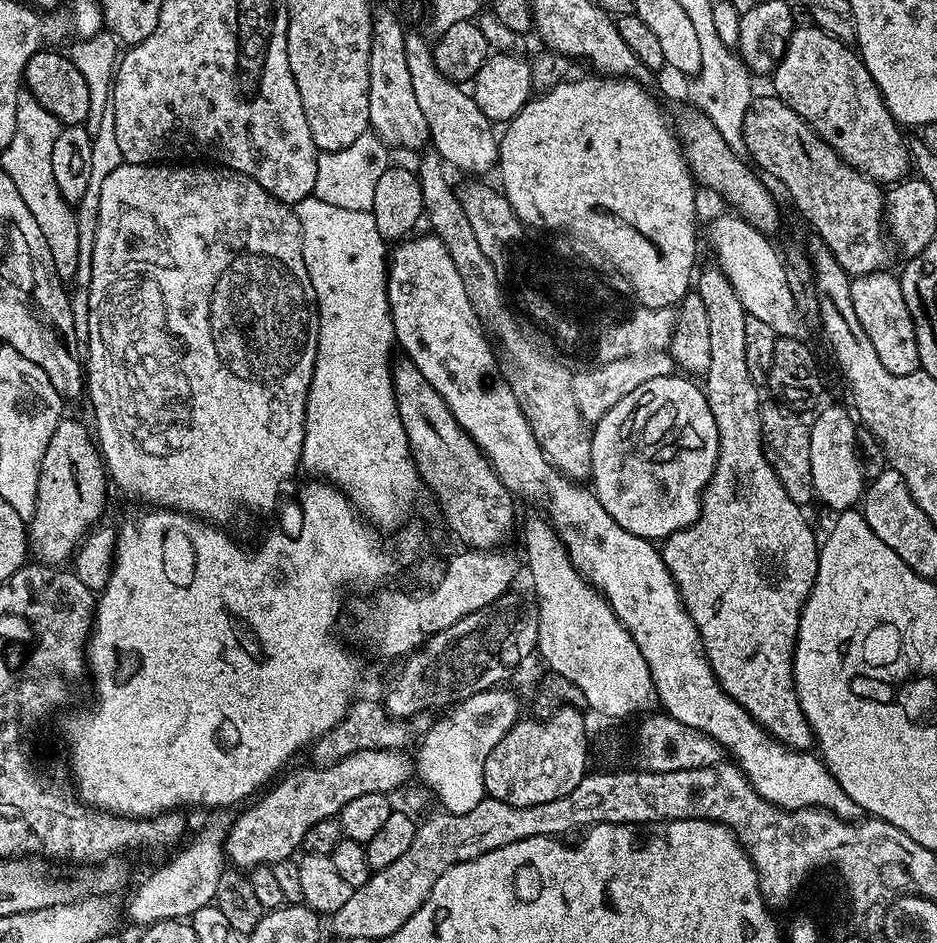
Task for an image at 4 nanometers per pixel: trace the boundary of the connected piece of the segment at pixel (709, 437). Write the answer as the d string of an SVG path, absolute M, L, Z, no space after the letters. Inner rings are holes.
M673 374L642 382L626 398L618 402L591 429L591 491L595 492L602 510L630 534L638 534L653 542L662 542L670 534L693 523L700 513L700 497L714 474L718 462L718 426L710 414L703 387L687 375Z

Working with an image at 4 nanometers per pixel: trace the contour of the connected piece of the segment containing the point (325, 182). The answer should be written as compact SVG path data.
M369 130L362 134L362 138L350 142L342 150L320 152L318 155L318 178L314 178L313 196L317 196L329 206L338 206L341 210L358 210L371 212L374 206L374 190L378 178L390 166L388 160L389 145Z

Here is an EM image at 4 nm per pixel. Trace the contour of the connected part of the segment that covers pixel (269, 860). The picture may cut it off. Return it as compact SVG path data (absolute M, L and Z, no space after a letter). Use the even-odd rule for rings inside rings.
M398 748L368 749L324 767L309 766L296 768L293 772L285 771L259 797L261 800L257 804L249 803L249 808L237 820L235 817L229 823L228 835L224 838L227 859L231 863L233 860L236 863L233 865L240 870L273 866L283 860L293 859L306 832L316 822L339 817L346 802L359 798L361 794L392 794L392 791L395 793L403 789L411 781L408 779L414 776L413 757L406 753Z

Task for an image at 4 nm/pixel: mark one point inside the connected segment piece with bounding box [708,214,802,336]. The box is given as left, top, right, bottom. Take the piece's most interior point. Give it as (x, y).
(751, 264)

